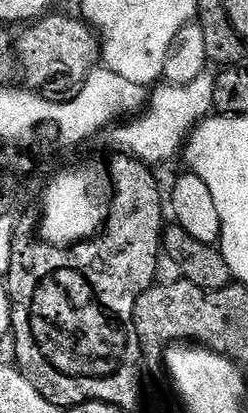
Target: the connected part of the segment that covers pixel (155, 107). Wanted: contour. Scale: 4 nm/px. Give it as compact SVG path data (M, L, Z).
M211 72L197 76L193 84L156 85L150 91L149 105L146 109L134 120L124 121L110 131L111 142L116 146L114 149L129 154L132 158L139 158L152 168L159 168L162 162L173 161L178 154L180 157L187 139L191 137L192 129L212 113L215 104L214 87L215 74Z

